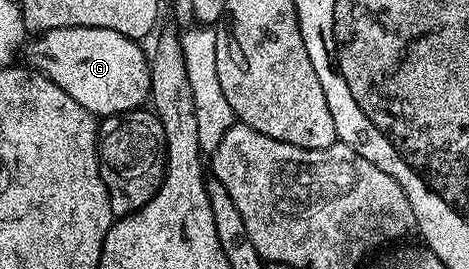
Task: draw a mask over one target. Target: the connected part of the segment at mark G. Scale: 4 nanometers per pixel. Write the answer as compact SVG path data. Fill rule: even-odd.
M60 27L47 33L37 34L27 40L24 45L25 64L35 73L42 73L56 87L68 91L80 107L84 107L95 118L115 117L118 113L131 113L147 104L150 95L150 63L148 53L141 49L139 42L132 37L120 35L120 31L112 31L104 27Z

